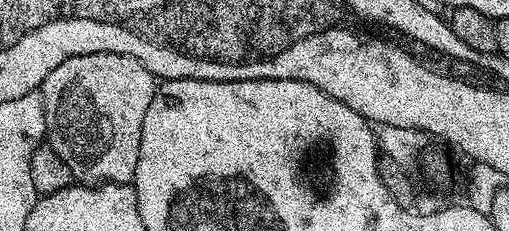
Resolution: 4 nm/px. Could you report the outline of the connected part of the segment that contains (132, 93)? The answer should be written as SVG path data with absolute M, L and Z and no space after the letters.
M88 54L71 56L59 64L43 80L39 91L45 105L47 145L71 168L74 179L81 184L103 182L132 183L135 164L139 164L139 144L143 136L143 116L151 108L155 89L155 75L142 62L129 54Z

